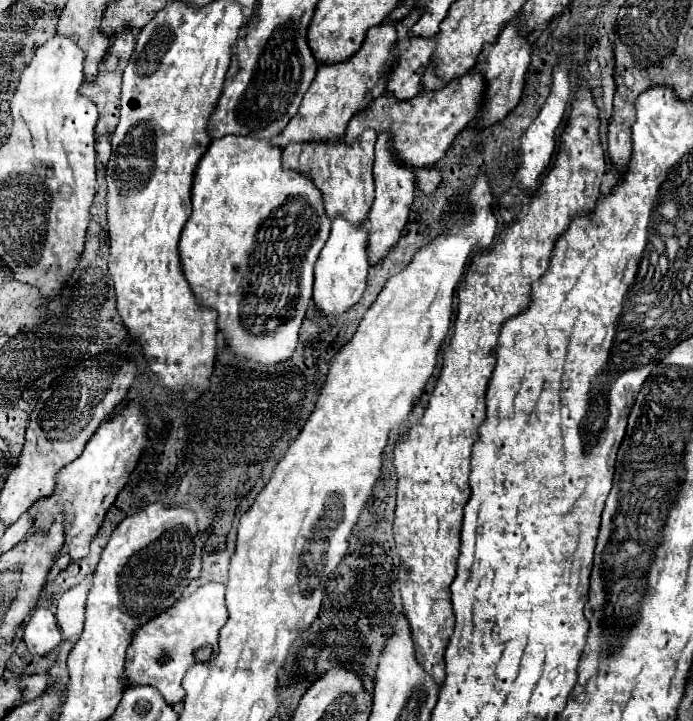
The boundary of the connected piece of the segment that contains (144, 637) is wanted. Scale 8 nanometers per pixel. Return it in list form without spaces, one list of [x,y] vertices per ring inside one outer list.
[[[206,583],[192,591],[190,595],[178,599],[164,615],[150,619],[144,627],[136,629],[136,635],[128,647],[124,677],[130,685],[152,685],[156,687],[166,703],[176,705],[184,699],[182,677],[190,665],[196,663],[194,653],[202,647],[218,647],[218,631],[228,619],[228,611],[224,605],[226,585],[222,583]]]

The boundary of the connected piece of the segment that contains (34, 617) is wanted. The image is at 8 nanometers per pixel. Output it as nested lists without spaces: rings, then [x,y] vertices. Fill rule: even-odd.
[[[40,607],[30,615],[24,627],[24,641],[26,641],[28,651],[36,655],[50,653],[62,641],[60,627],[50,609]]]

